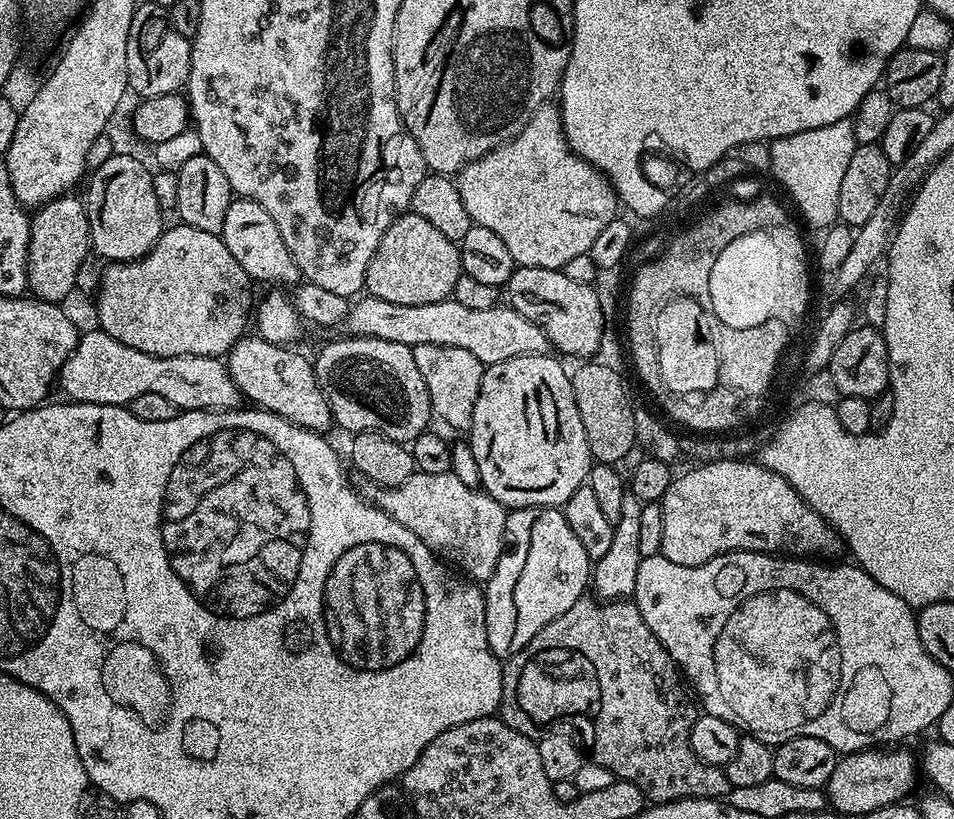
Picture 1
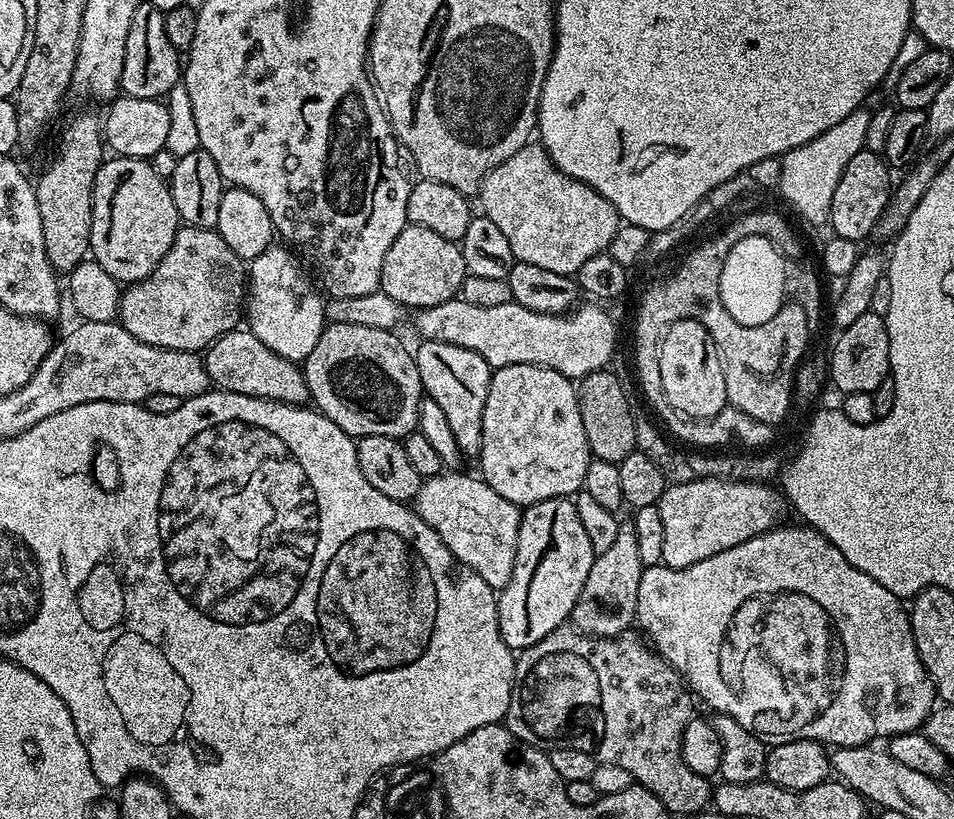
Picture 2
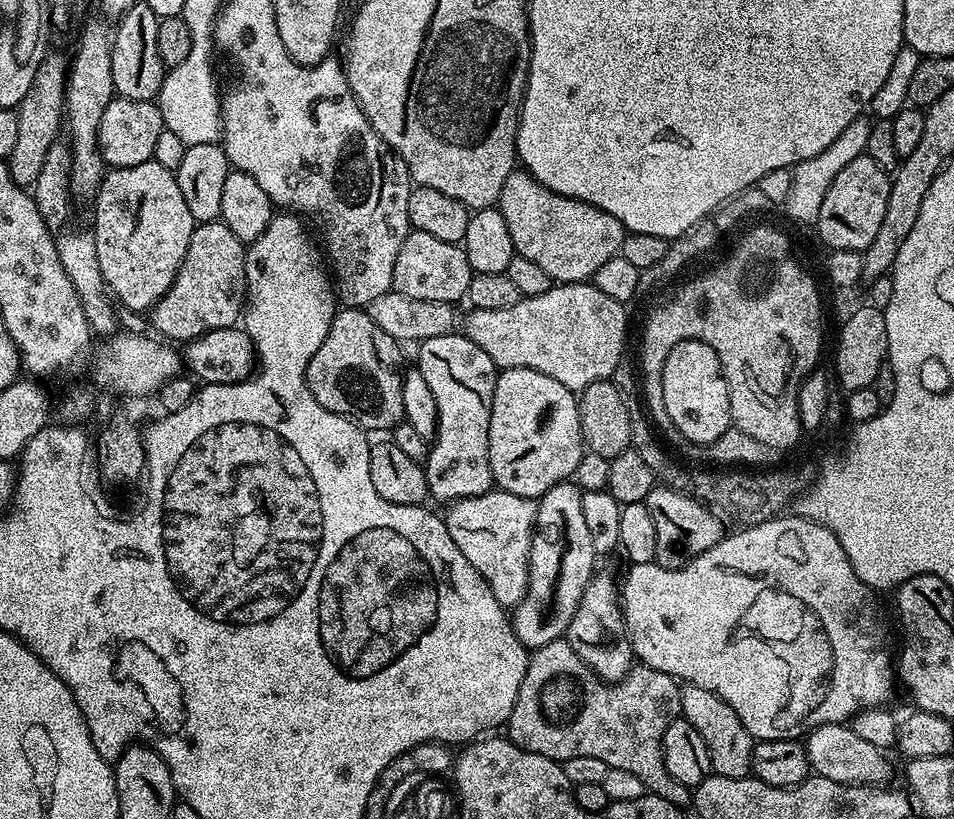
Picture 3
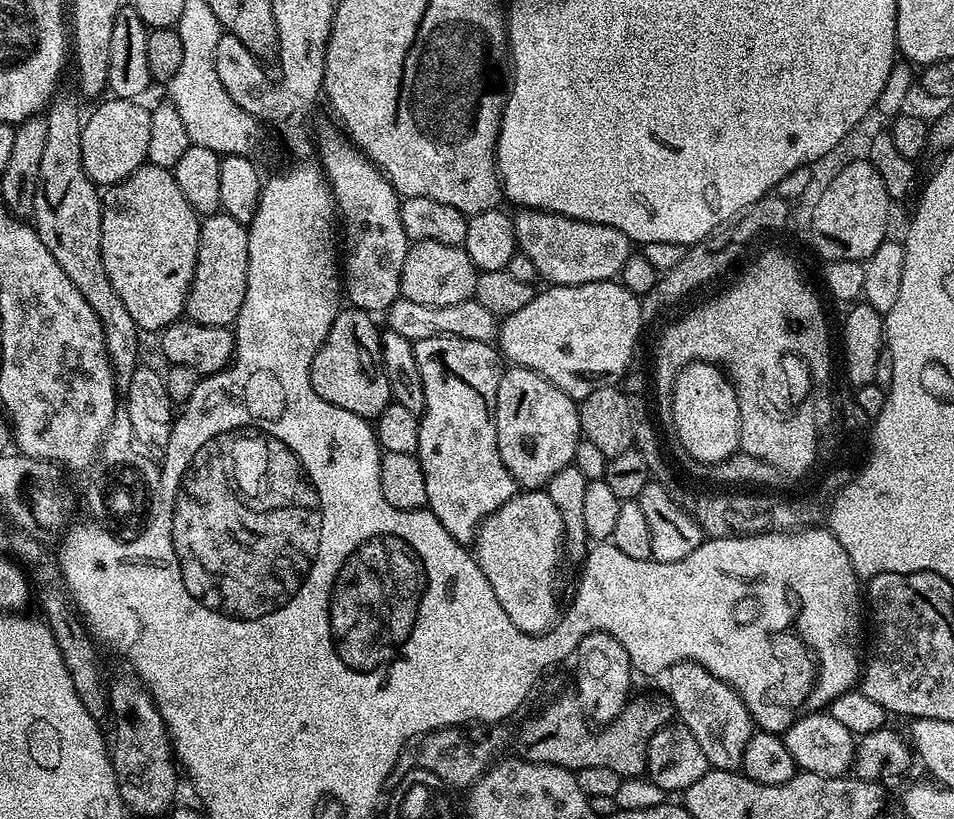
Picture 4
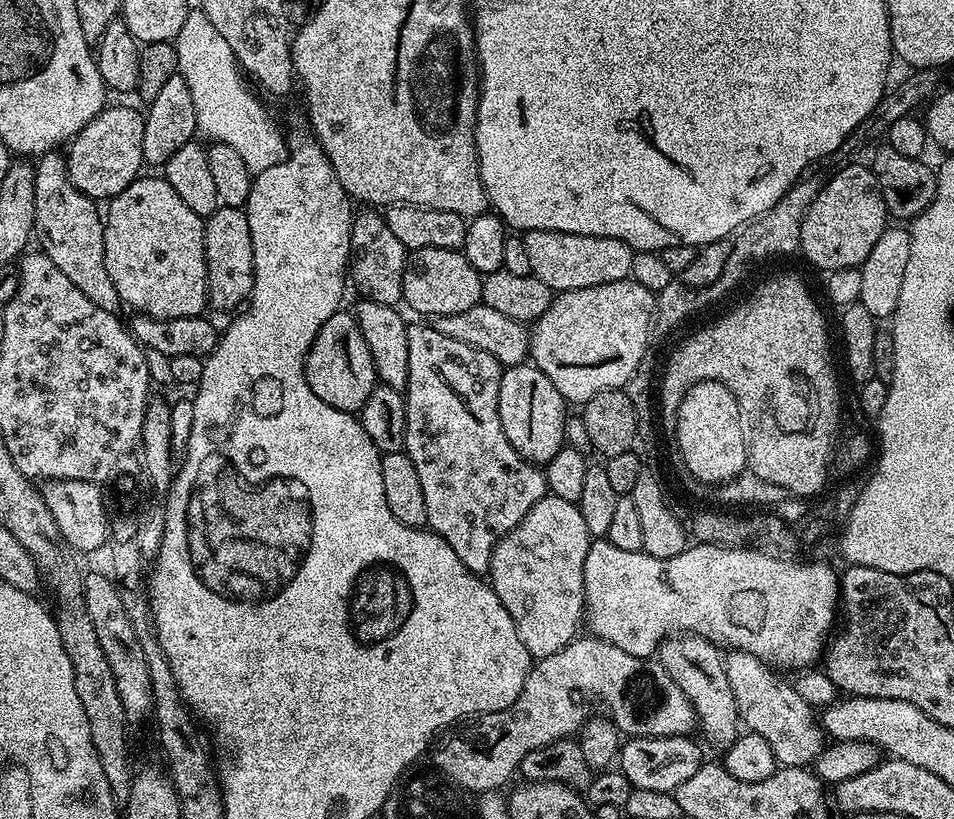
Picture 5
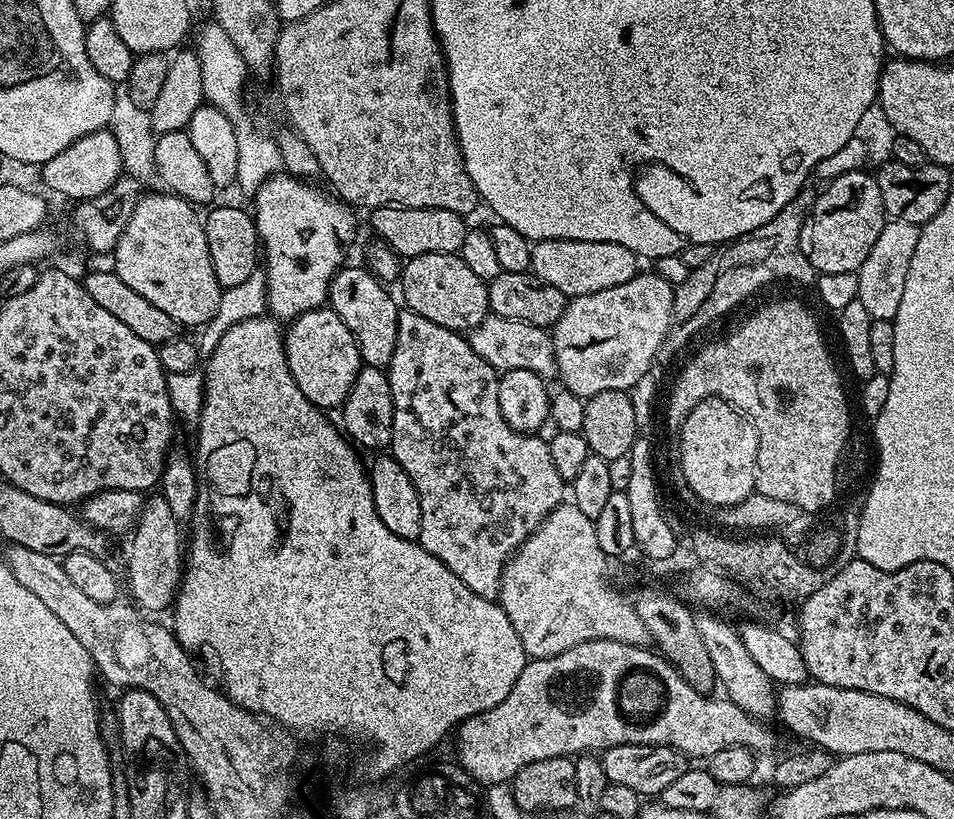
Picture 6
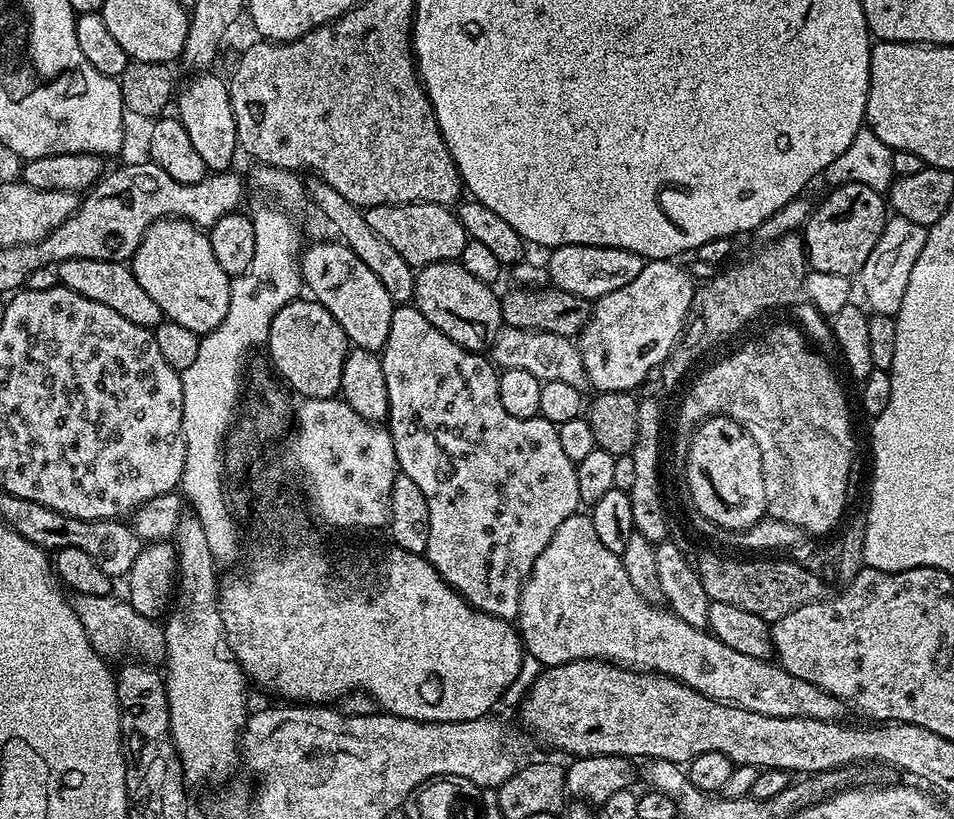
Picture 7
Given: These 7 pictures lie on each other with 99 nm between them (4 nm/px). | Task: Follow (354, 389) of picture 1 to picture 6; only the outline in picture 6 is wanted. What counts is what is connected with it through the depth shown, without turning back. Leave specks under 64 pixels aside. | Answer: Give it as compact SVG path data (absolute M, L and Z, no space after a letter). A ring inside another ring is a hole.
M330 306L303 312L291 321L289 328L292 329L287 329L284 353L298 390L306 394L315 408L339 409L350 394L362 367L354 334L346 330L346 322L342 322L342 318L338 318L338 314Z

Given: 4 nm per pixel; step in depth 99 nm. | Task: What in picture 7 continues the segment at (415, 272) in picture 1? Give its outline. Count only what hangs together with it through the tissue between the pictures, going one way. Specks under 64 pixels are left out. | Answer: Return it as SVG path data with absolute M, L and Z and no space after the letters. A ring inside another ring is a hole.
M454 260L434 262L416 272L414 306L446 338L458 342L467 352L487 353L501 328L505 327L500 309L500 296L493 285L478 282L470 270Z

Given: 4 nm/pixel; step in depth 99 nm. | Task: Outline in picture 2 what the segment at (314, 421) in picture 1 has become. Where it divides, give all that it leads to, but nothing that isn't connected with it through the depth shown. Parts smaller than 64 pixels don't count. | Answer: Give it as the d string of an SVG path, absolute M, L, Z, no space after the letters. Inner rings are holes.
M238 326L233 332L222 334L222 338L215 340L203 353L202 359L209 381L219 391L277 400L283 404L304 406L309 403L308 387L301 365L295 360L282 358L282 354L274 354L274 350L270 350L262 338L243 327Z

